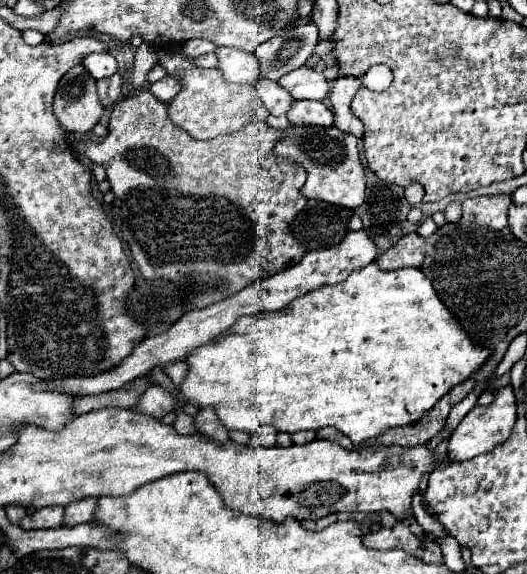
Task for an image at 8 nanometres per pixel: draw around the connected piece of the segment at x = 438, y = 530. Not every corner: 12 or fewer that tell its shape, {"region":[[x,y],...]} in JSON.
{"region":[[418,491],[412,498],[412,513],[424,532],[444,540],[450,534],[424,509]]}

